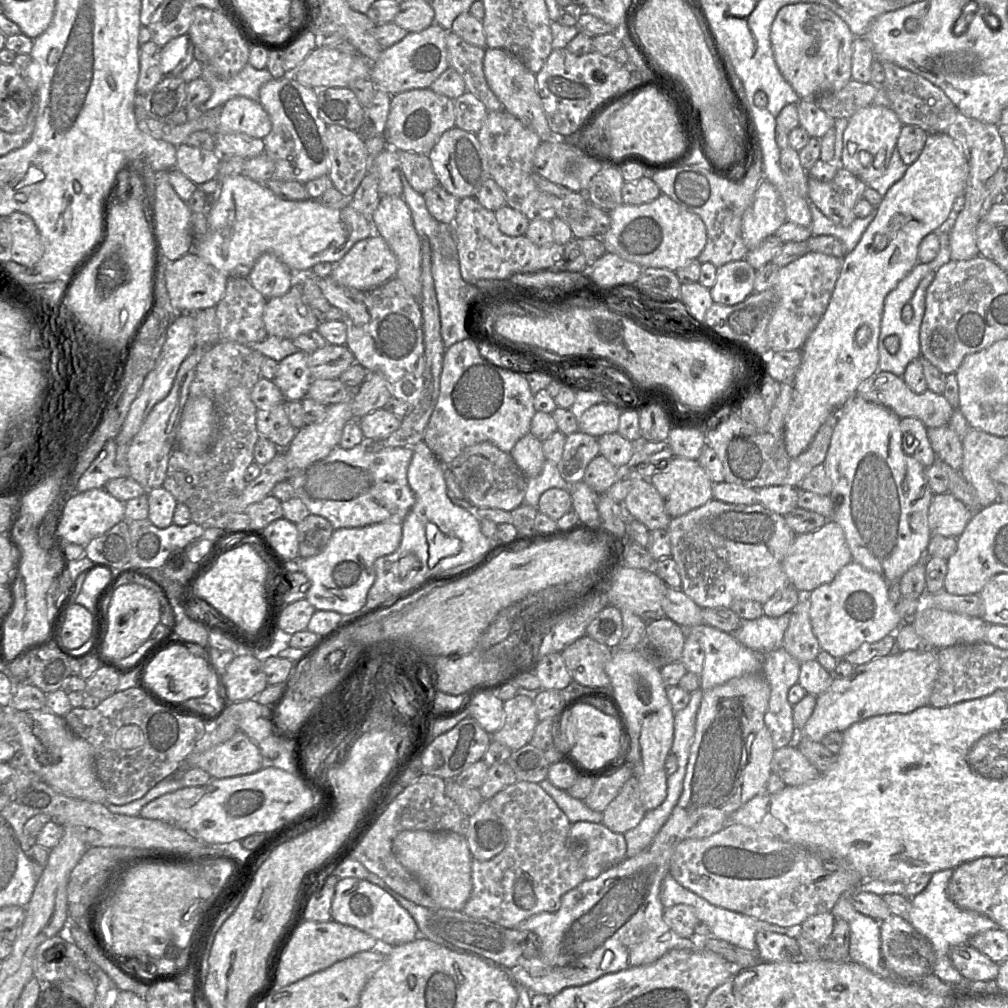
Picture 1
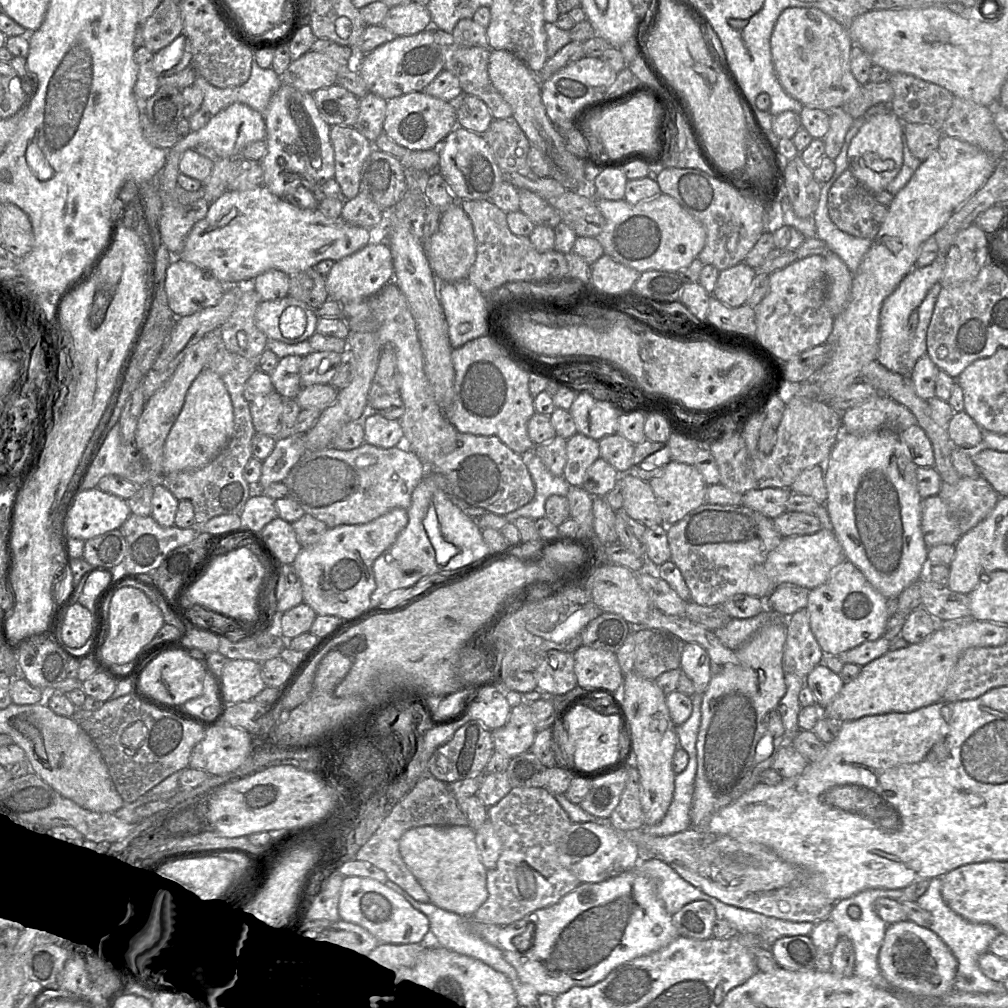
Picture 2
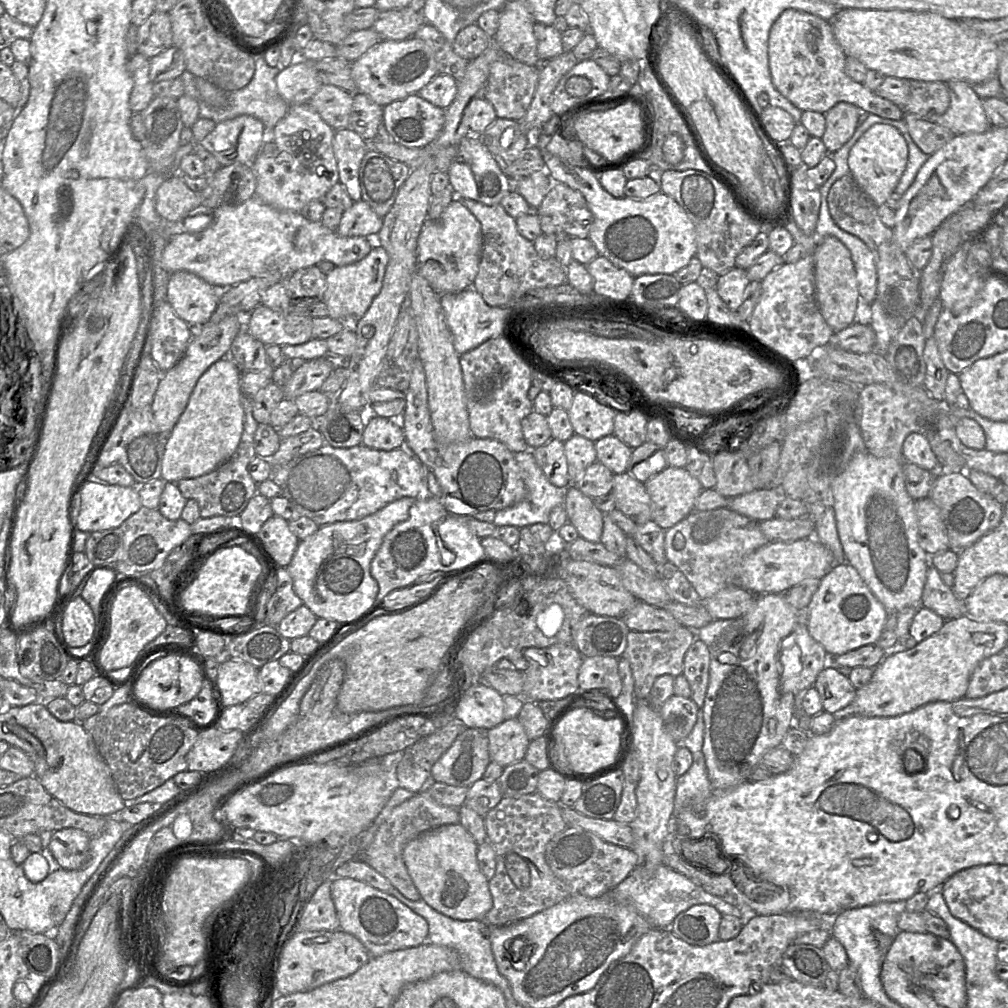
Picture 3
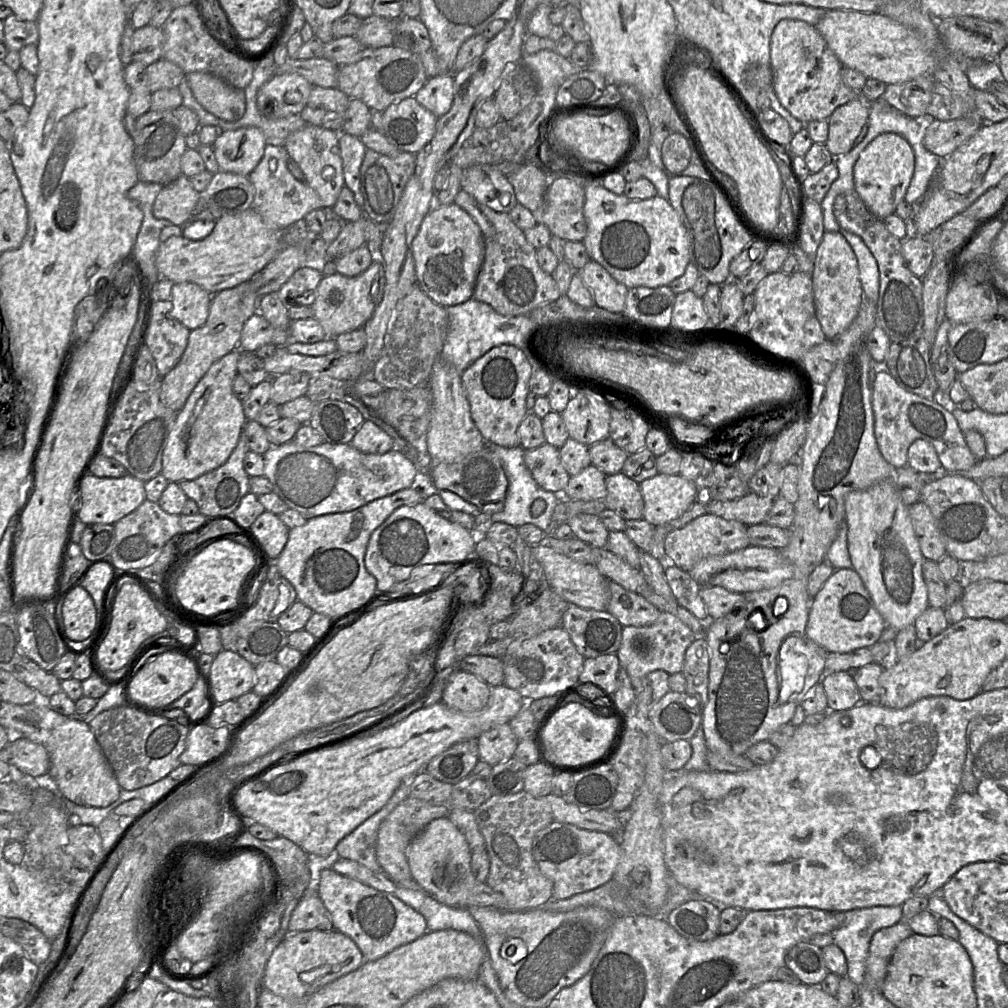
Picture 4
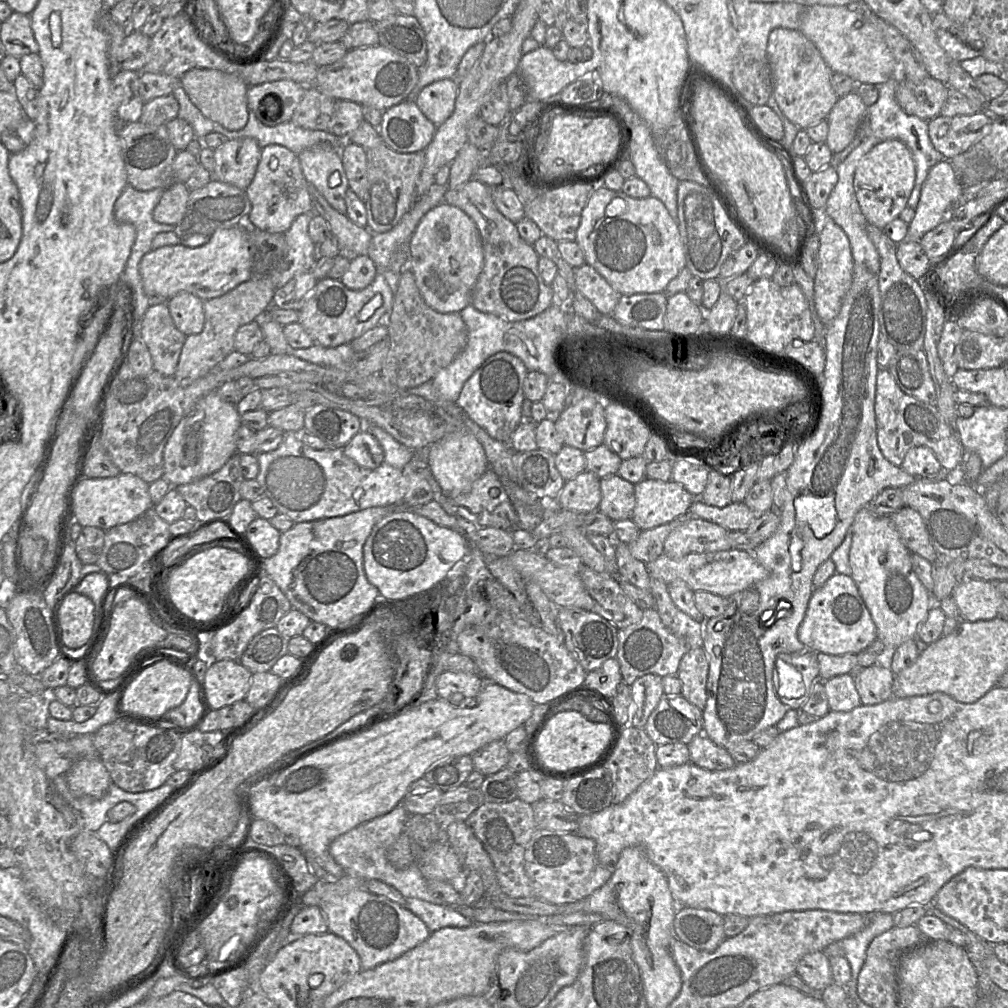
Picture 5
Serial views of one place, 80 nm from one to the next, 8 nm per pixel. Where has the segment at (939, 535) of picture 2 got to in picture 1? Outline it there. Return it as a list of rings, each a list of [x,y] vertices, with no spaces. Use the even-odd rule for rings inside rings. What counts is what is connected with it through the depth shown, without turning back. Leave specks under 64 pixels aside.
[[[949,492],[934,494],[928,509],[930,538],[933,535],[957,538],[974,513]]]

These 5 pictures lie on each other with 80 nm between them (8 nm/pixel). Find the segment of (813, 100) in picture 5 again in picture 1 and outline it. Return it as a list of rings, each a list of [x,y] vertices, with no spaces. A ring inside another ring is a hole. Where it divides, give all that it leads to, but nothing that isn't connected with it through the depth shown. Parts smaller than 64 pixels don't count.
[[[806,2],[783,6],[770,32],[778,69],[800,100],[815,100],[820,94],[844,87],[852,79],[854,38],[847,23],[832,10]]]

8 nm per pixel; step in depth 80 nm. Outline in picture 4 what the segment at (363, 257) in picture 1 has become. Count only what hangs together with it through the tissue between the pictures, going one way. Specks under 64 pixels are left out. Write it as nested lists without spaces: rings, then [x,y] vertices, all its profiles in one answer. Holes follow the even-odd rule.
[[[376,256],[370,266],[356,277],[346,277],[336,272],[323,277],[319,283],[316,299],[312,304],[314,319],[322,326],[326,340],[341,334],[363,329],[383,299],[385,287],[384,266]]]

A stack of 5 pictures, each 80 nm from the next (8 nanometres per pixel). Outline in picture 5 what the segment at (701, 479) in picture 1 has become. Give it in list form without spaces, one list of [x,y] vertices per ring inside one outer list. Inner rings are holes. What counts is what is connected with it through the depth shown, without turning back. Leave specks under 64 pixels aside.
[[[649,478],[634,484],[634,494],[636,504],[631,519],[642,531],[686,514],[697,499],[680,483]]]

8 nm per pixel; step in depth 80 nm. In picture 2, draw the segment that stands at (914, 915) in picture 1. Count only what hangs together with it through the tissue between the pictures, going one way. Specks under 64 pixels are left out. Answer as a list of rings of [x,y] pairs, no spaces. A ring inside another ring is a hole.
[[[942,877],[930,879],[928,889],[916,903],[931,914],[932,921],[929,929],[943,940],[957,960],[955,990],[970,993],[1005,993],[1003,982],[994,981],[985,976],[978,964],[979,957],[988,952],[991,942],[997,937],[999,931],[990,924],[970,922],[954,912],[942,897]]]

